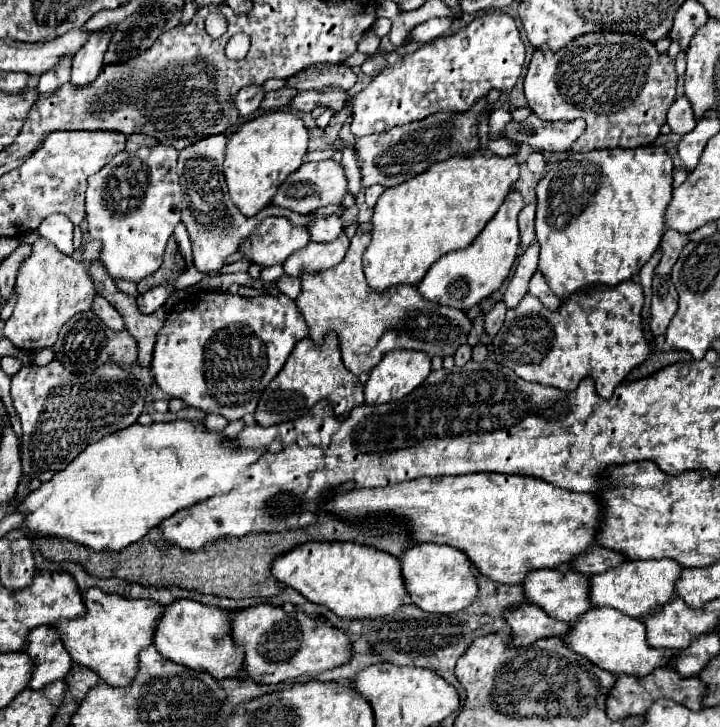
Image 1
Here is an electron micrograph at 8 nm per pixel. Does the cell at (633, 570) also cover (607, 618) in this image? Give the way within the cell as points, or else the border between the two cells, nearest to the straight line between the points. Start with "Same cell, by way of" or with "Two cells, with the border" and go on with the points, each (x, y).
Two cells, with the border (594, 607), (609, 607), (612, 609), (617, 609), (618, 611), (621, 611), (622, 613), (629, 615), (630, 617), (643, 620)

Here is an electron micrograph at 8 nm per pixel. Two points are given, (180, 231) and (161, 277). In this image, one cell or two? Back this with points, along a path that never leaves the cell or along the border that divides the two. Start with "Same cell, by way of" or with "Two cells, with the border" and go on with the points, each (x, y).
Two cells, with the border (173, 236), (176, 238), (178, 249), (182, 254), (182, 257), (184, 258), (185, 266), (187, 268)

